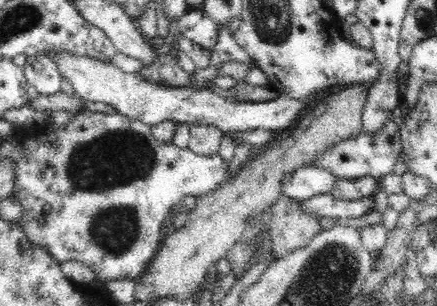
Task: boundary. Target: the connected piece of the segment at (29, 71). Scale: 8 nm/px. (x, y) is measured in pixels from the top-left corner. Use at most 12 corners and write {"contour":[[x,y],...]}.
{"contour":[[28,56],[28,86],[40,96],[62,92],[62,76],[51,57]]}

